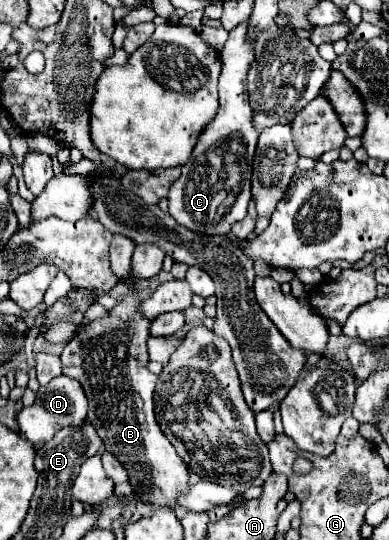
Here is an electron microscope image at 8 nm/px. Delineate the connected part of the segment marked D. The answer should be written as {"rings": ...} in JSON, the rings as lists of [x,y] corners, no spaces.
{"rings":[[[59,375],[55,379],[51,379],[51,383],[43,385],[37,389],[35,393],[35,403],[31,407],[23,407],[17,413],[17,425],[21,429],[21,433],[33,443],[47,443],[49,439],[53,439],[53,435],[71,425],[71,423],[83,423],[83,419],[87,417],[87,397],[83,395],[83,387],[79,387],[79,381]]]}

